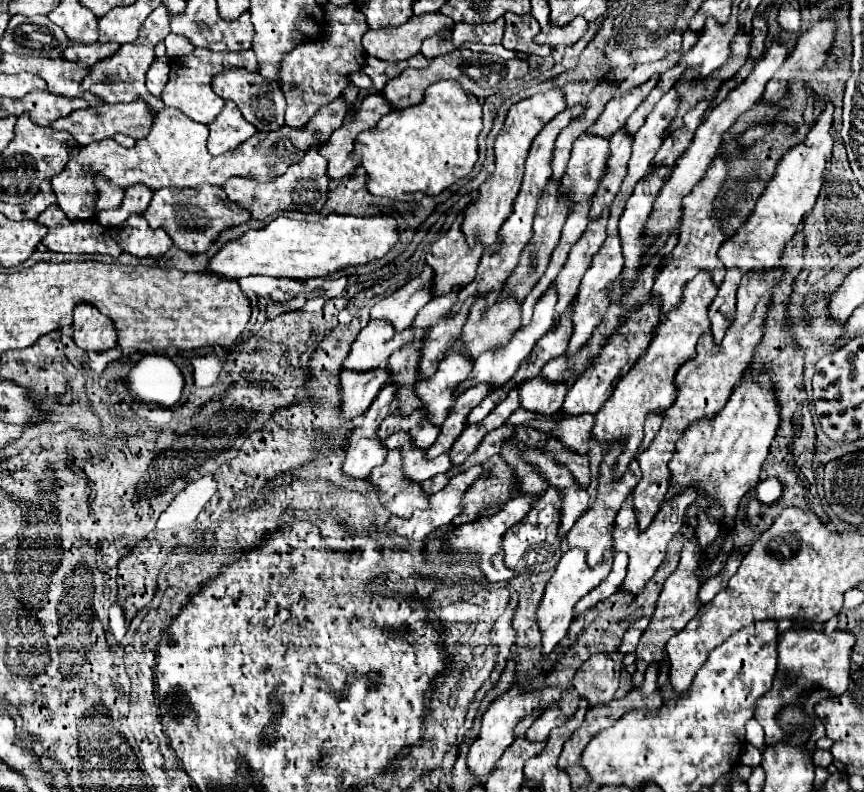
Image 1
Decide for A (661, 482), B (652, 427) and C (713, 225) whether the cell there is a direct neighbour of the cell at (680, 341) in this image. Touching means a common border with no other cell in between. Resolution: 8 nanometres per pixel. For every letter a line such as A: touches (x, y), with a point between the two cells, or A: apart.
A: touches (683, 364)
B: touches (644, 427)
C: touches (685, 284)

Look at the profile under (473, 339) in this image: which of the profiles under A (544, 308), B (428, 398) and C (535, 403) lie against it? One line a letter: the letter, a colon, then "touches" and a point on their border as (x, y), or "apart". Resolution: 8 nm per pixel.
A: touches (499, 347)
B: touches (468, 353)
C: apart

